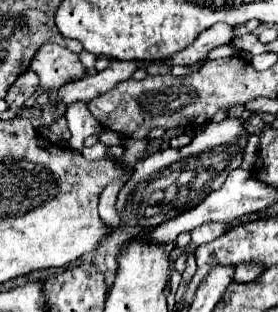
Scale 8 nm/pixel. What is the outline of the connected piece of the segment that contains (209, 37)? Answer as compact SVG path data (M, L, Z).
M217 24L217 26L211 26L209 30L201 32L193 46L189 46L189 50L181 50L181 54L175 54L173 58L167 58L167 60L161 60L165 62L167 66L175 66L175 64L195 64L197 60L203 60L209 50L221 46L221 44L227 44L231 42L231 36L233 36L233 28L231 26L225 26L225 24Z

